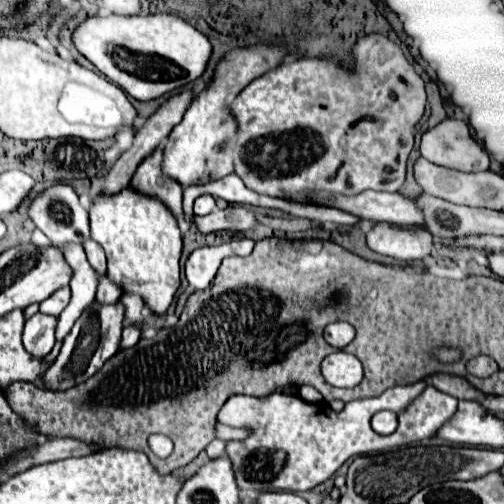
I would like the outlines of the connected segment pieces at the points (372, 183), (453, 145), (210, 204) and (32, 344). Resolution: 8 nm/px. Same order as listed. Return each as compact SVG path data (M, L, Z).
M372 33L354 45L356 73L348 73L330 59L298 59L264 73L248 83L230 113L238 123L234 173L256 193L296 197L326 191L330 195L358 195L366 189L398 191L406 181L406 161L414 145L414 125L426 105L424 81L406 61L402 49L388 37Z
M444 119L422 135L420 153L424 159L456 171L488 171L490 157L470 135L470 127L458 119Z
M200 195L196 201L194 201L194 213L196 215L208 215L212 213L216 207L214 203L214 197L212 195Z
M36 313L34 317L30 317L26 321L22 343L24 343L24 349L32 357L44 359L52 351L56 323L58 323L58 317L50 317L50 315L42 315L42 313Z

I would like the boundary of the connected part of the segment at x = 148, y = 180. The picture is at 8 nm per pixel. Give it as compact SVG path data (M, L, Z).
M162 145L148 159L144 159L138 165L138 169L130 181L130 189L138 191L146 197L154 197L154 199L162 201L170 209L170 213L178 221L182 221L184 219L182 187L180 187L180 183L162 175L160 161L162 161Z

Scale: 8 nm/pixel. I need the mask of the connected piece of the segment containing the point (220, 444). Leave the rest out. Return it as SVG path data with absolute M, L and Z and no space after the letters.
M214 439L214 441L206 447L206 453L208 453L210 459L216 459L216 457L220 457L220 455L226 455L226 441Z

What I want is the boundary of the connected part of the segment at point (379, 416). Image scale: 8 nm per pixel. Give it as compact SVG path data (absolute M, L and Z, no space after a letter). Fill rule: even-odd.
M380 411L372 417L372 429L380 435L394 433L398 427L398 417L392 411Z

